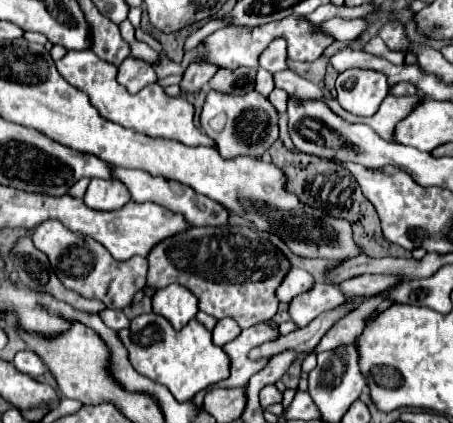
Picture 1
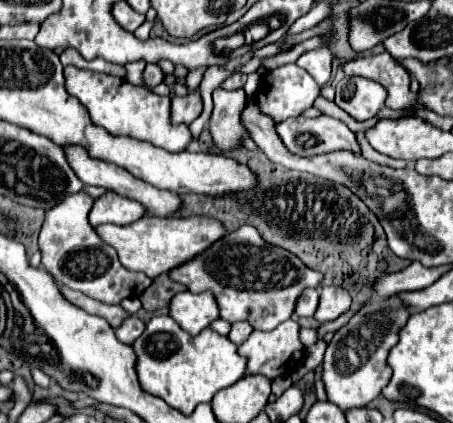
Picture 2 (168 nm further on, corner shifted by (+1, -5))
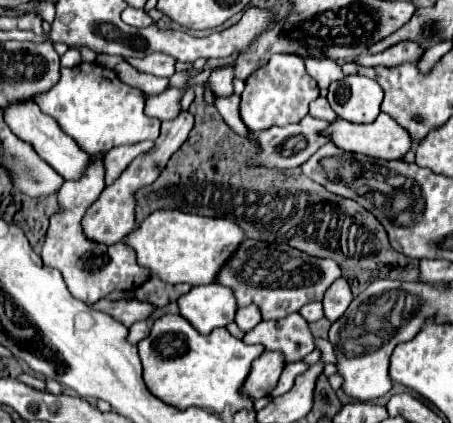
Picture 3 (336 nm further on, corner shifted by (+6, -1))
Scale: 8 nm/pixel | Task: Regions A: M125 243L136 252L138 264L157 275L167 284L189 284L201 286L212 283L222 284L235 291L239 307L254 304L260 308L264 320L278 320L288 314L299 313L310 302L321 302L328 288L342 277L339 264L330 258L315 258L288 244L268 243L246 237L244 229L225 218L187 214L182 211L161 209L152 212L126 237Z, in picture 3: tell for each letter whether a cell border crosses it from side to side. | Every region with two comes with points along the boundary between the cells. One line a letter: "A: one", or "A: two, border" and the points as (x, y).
A: two, border (246, 237), (222, 266), (214, 280), (215, 282)

